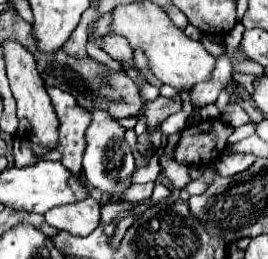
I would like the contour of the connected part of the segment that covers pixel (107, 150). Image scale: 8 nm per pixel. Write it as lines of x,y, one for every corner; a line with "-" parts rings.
90,110
90,114
92,114
92,124
86,130
88,146
84,154
84,176
100,192
108,192
120,198
120,194
130,186
128,182
130,174
136,170
132,150
124,140
124,128
114,118
102,114
102,110

